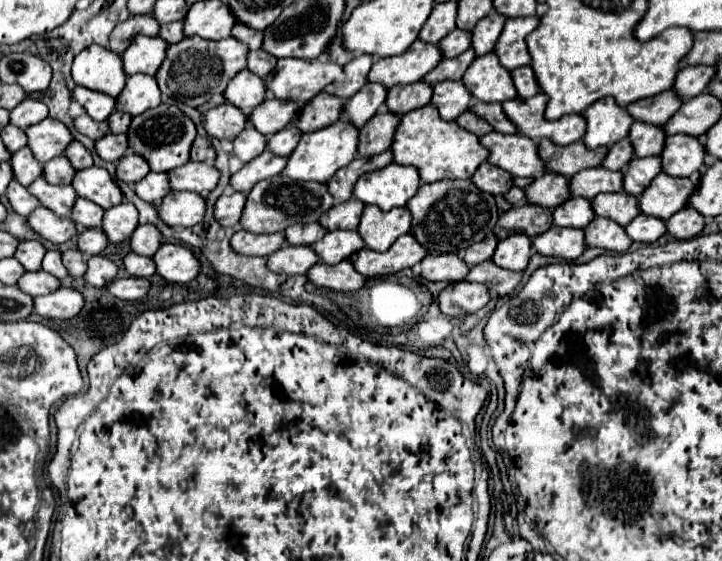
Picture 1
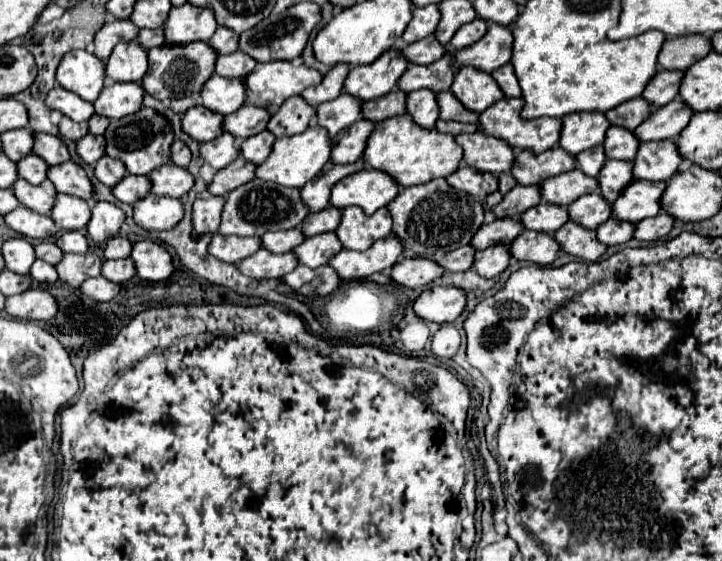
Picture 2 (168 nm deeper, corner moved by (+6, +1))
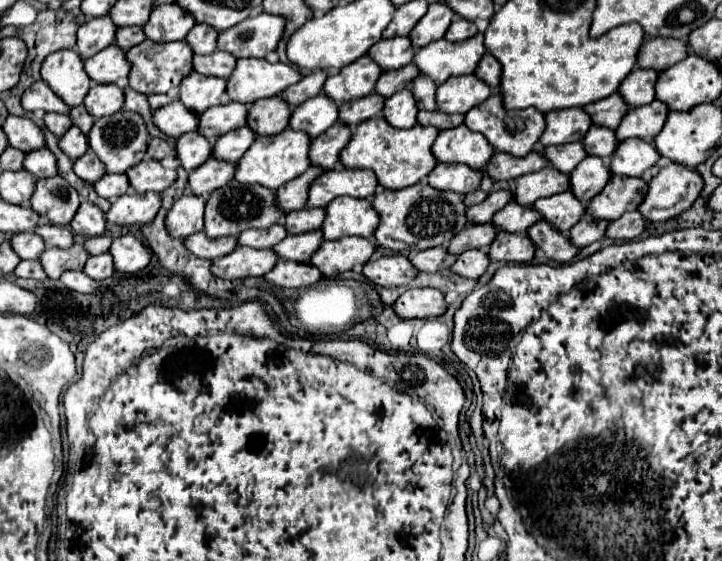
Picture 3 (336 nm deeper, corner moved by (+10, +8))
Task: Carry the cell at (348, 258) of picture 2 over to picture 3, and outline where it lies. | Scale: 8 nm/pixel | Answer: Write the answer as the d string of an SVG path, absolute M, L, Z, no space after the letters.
M345 237L337 241L323 241L319 249L311 257L311 265L315 265L323 277L335 277L343 271L361 271L361 267L373 255L375 245L369 239L361 237Z

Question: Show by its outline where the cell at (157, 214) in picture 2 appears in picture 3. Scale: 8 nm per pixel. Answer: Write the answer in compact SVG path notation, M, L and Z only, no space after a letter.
M125 193L117 201L113 201L107 211L107 221L115 225L145 225L153 215L157 215L161 207L161 199L155 193Z

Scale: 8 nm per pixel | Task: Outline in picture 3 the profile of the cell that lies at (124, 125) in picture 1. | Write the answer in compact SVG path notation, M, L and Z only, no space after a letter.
M77 105L77 107L73 107L71 111L69 111L69 117L71 117L71 123L75 125L75 127L79 127L85 135L89 133L89 127L93 125L93 117L85 111L85 105Z

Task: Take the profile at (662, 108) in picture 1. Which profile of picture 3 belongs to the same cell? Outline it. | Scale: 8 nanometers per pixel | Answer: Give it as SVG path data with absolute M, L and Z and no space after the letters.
M613 93L601 101L595 101L595 103L589 103L583 107L585 113L591 117L591 121L595 125L601 125L601 127L607 127L607 129L615 129L617 123L621 123L625 111L629 109L625 105L625 101Z

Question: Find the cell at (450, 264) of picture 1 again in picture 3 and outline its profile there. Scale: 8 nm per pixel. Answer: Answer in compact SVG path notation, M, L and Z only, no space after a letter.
M387 255L373 261L367 261L363 265L363 271L367 281L379 287L399 287L409 285L415 279L415 271L407 257L403 255Z

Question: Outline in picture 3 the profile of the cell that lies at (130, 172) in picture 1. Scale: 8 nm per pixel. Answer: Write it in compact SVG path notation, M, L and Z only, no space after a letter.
M87 151L83 157L79 157L73 163L73 171L77 177L81 177L87 183L95 183L97 179L101 179L101 175L105 175L105 169L101 167L97 155L93 155L93 151Z

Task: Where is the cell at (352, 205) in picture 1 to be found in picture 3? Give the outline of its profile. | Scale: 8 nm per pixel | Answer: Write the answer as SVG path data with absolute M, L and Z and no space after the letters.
M299 209L293 213L285 215L285 229L287 235L299 235L299 233L309 233L321 229L321 223L325 219L323 209Z

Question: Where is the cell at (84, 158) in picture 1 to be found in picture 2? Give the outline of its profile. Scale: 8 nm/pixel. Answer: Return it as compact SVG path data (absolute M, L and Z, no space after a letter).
M37 132L37 140L35 140L33 154L41 156L43 160L47 160L47 164L51 164L51 166L63 164L63 162L69 162L71 160L69 150L61 142L61 138L51 136L51 134L43 134L43 132Z

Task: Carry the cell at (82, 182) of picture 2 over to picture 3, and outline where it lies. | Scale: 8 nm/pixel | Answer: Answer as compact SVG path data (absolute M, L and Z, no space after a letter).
M39 149L39 151L25 153L23 169L29 171L37 179L57 175L57 163L55 163L55 157L49 149Z

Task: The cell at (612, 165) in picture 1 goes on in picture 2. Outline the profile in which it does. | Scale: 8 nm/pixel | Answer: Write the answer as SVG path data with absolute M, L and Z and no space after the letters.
M595 146L593 150L585 150L585 152L577 154L575 160L577 160L577 168L579 170L583 170L589 176L597 176L601 172L601 166L605 164L607 158L605 158L603 146Z

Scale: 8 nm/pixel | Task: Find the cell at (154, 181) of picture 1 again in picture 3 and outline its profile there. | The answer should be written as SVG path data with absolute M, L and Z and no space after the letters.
M103 175L93 187L95 193L107 201L113 201L119 195L125 195L125 191L129 191L129 183L125 175Z

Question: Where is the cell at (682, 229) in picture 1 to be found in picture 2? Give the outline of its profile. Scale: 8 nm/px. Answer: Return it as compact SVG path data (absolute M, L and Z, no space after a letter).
M661 212L653 218L645 218L635 226L635 238L637 240L645 240L645 242L653 242L659 238L665 238L675 226L675 218L667 212Z

